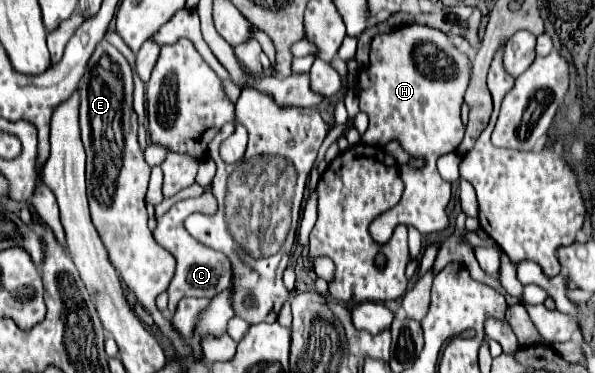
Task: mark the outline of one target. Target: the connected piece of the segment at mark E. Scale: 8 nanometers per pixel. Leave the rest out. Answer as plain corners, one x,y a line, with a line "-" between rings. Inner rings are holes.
106,39
96,47
88,61
84,79
80,81
80,129
86,149
86,177
88,177
88,201
92,223
104,241
114,269
122,281
136,295
142,307
152,315
160,331
174,343
178,355
188,353
188,343
172,329
170,319
156,309
154,301
164,293
174,277
174,257
160,247
152,231
148,229
148,215
144,207
144,195
148,187
150,167
142,157
136,135
136,113
132,109
132,69
126,57
112,47

